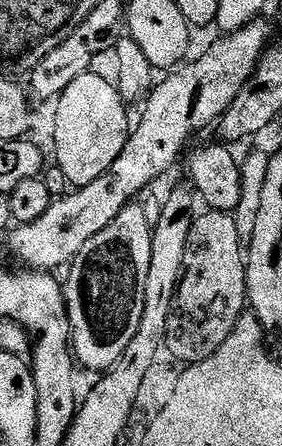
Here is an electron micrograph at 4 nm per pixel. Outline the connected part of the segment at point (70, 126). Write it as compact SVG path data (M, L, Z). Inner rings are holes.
M90 71L74 79L53 105L55 106L55 159L53 161L64 172L68 186L75 189L93 183L93 179L111 170L133 128L132 118L127 118L128 102L123 100L118 88L112 82L110 85L105 78L98 77L96 73Z

